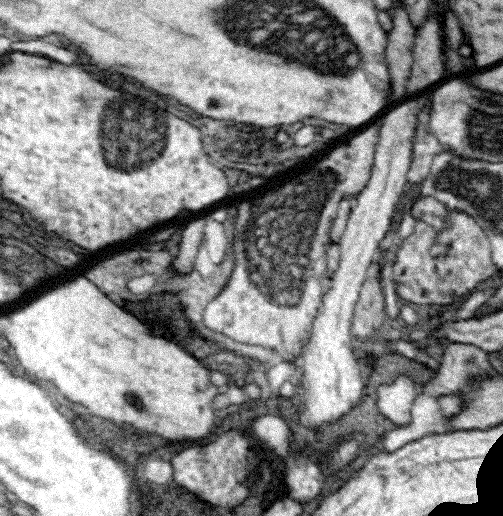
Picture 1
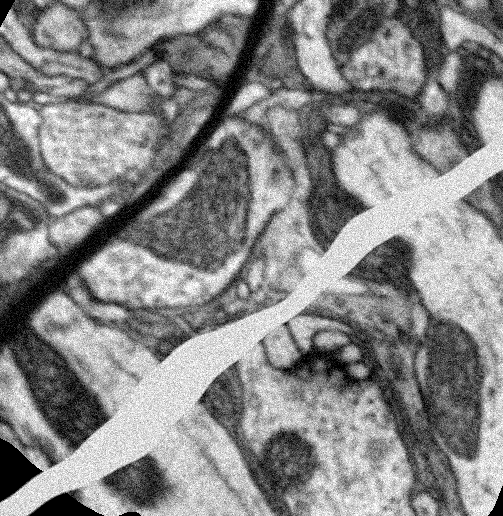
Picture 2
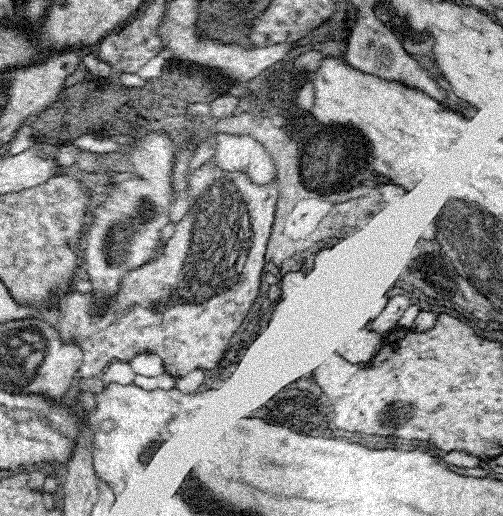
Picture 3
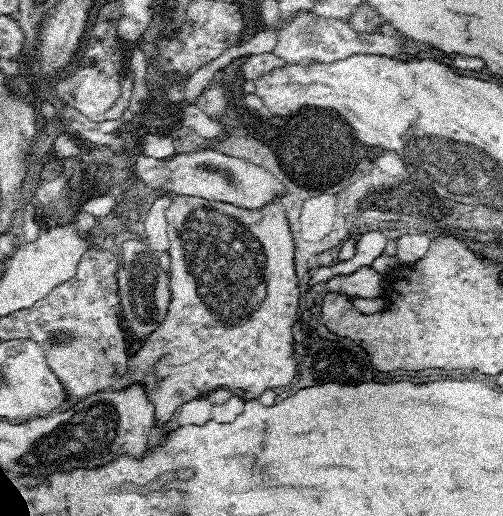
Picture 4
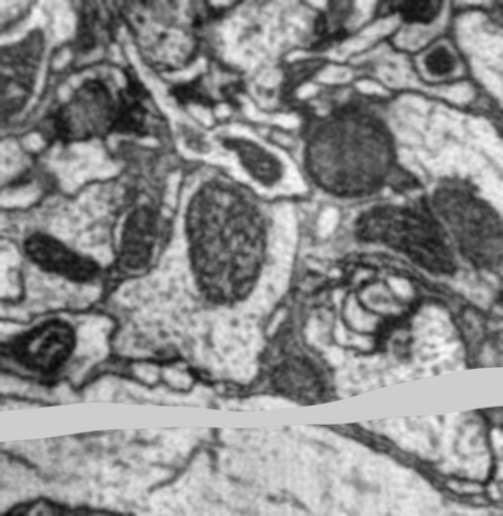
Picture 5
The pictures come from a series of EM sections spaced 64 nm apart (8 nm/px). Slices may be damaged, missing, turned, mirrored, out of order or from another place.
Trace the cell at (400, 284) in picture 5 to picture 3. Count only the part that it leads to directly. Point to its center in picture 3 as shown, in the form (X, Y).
(424, 320)

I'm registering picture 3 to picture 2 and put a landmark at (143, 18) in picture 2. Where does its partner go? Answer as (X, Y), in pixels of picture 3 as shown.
(1, 117)

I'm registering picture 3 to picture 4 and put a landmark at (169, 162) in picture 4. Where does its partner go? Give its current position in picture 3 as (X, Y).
(206, 131)

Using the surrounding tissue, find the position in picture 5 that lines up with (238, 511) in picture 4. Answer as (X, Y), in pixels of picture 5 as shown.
(155, 500)

